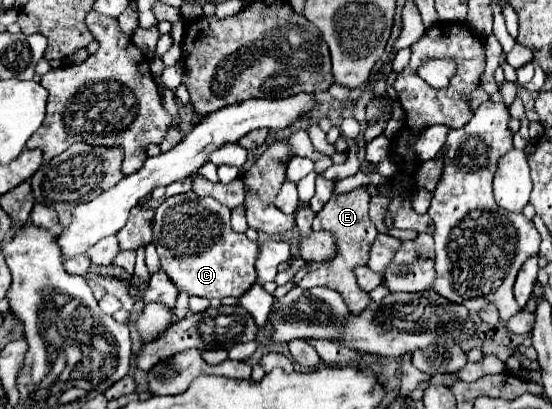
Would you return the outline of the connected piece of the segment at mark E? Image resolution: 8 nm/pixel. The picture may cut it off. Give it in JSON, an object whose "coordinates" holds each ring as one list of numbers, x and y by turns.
{"coordinates":[[360,186,348,194,332,194,332,198,324,204,324,208,316,214,312,228,314,230,330,230,336,240,338,240,338,252,332,258,332,262,312,262,312,270,300,280,300,286,304,290,309,290,314,286,326,286,342,294,346,300,346,306,350,308,350,314,358,316,358,312,366,310,372,302,370,294,358,288,358,282,354,280,354,268,366,264,370,258,370,244,376,240,378,230,368,218,368,202,370,202,370,192,368,188]]}

